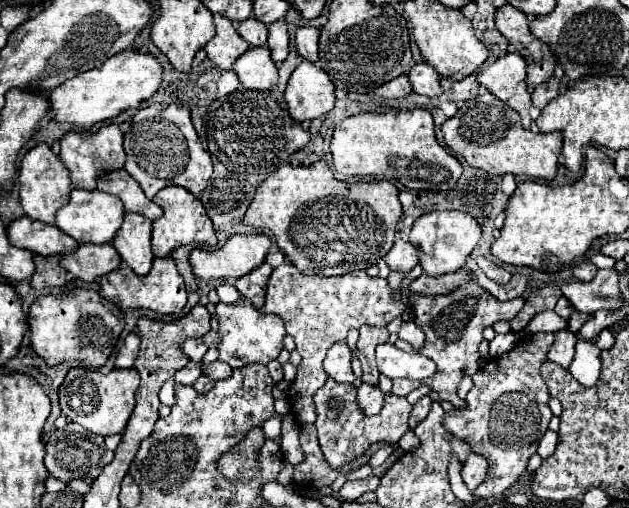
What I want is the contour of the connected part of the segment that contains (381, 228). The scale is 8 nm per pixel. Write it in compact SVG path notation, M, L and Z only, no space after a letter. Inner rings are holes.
M325 160L311 166L285 164L257 186L243 222L271 230L281 252L299 272L339 276L351 270L367 270L391 250L395 224L401 218L397 194L395 184L387 180L337 180Z

